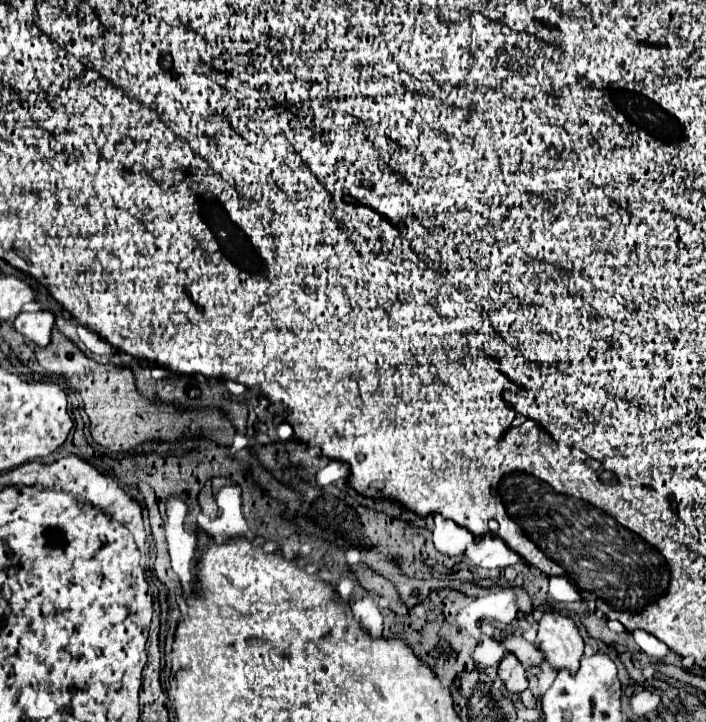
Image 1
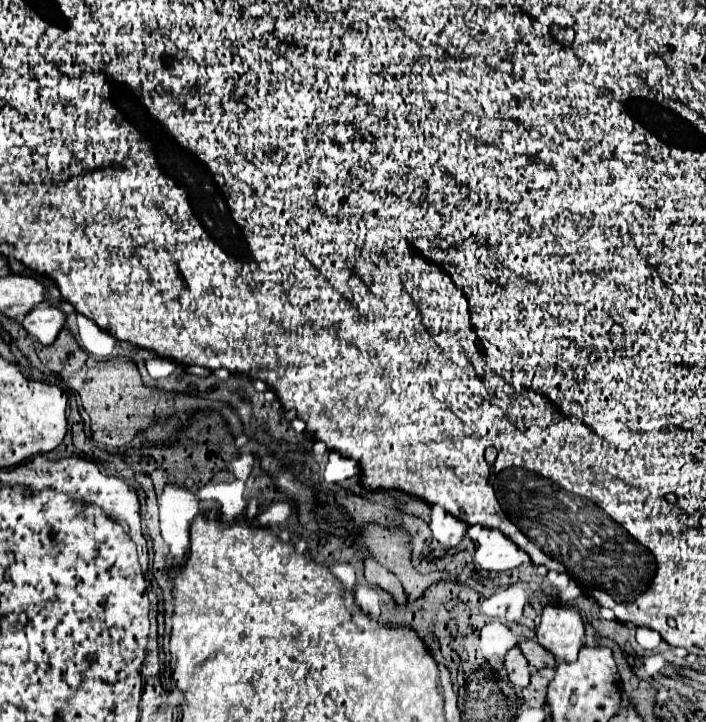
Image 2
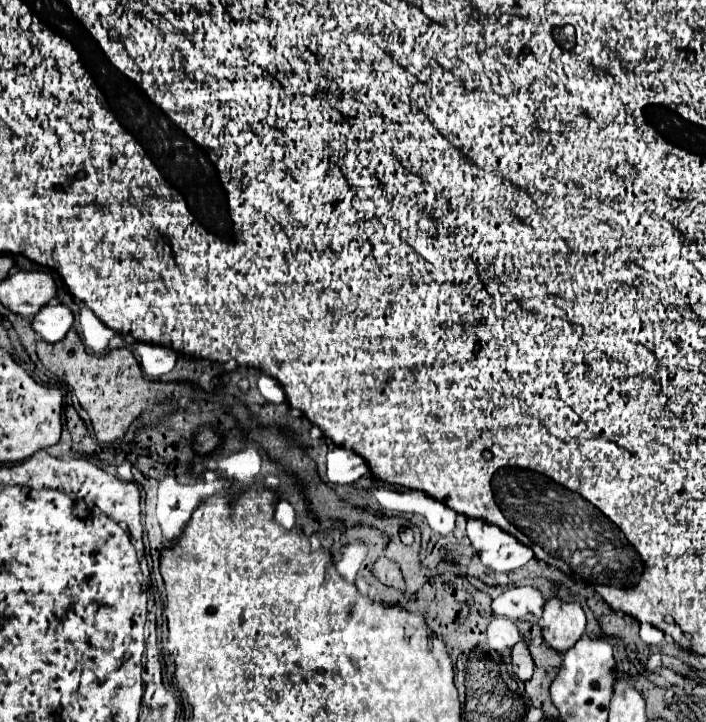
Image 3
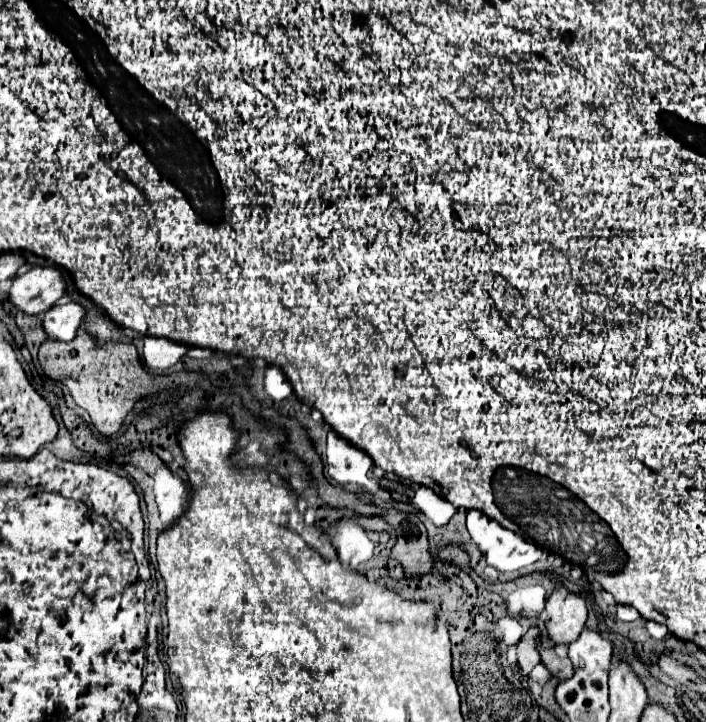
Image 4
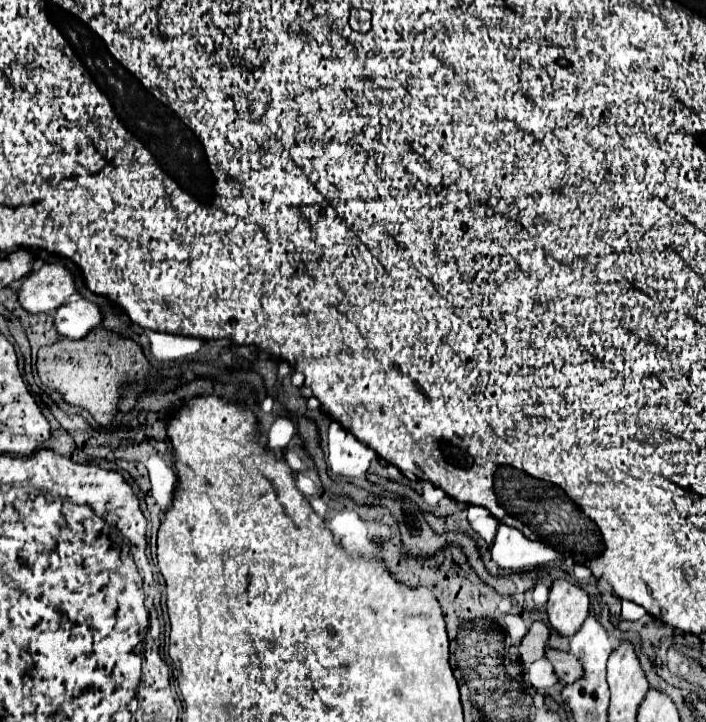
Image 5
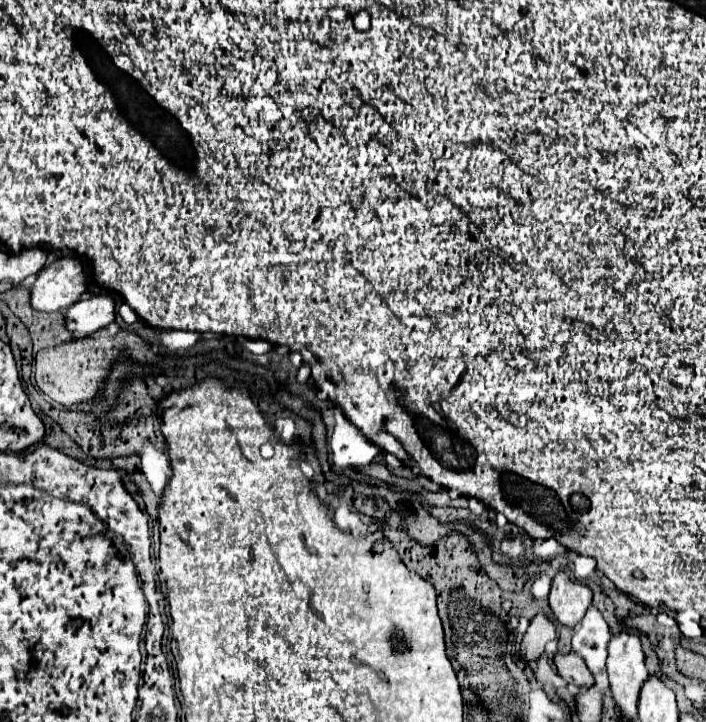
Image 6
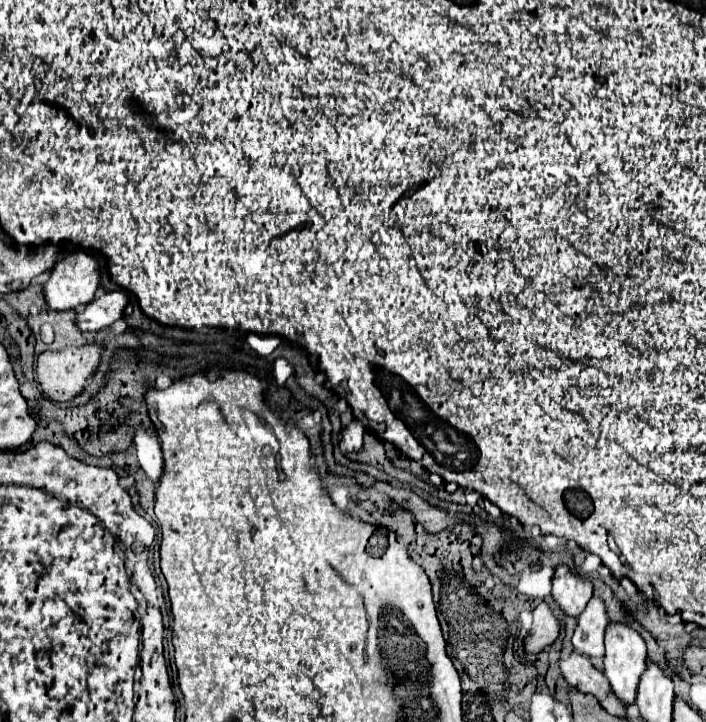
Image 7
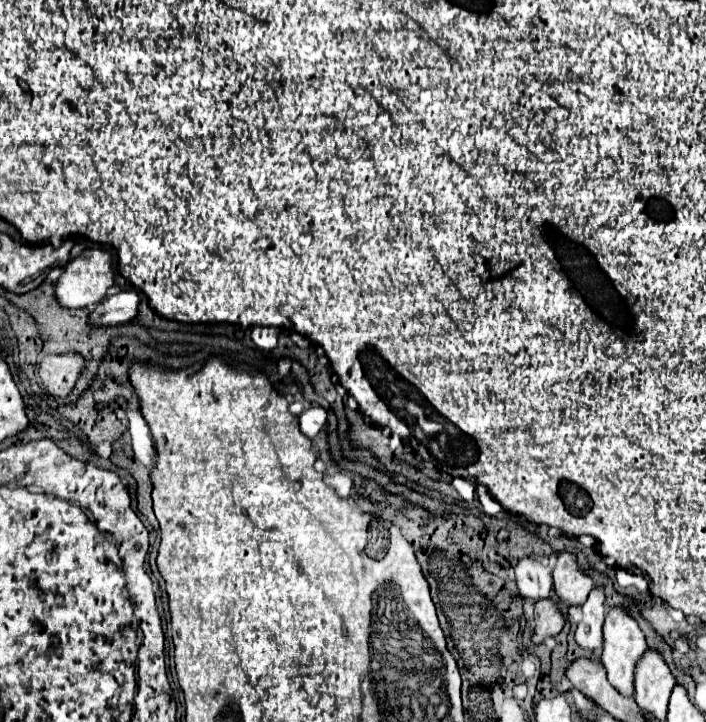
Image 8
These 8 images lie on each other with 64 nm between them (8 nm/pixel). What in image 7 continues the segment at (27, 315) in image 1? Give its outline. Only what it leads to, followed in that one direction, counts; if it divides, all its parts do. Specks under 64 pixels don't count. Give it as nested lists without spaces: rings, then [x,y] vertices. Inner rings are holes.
[[[106,292],[82,310],[76,310],[76,326],[82,332],[98,332],[102,328],[108,328],[112,322],[124,318],[124,306],[128,304],[126,292]]]

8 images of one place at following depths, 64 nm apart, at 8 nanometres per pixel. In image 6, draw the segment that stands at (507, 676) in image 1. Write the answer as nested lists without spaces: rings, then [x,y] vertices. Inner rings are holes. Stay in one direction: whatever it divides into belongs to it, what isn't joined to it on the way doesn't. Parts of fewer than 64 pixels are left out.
[[[538,614],[530,622],[530,626],[528,626],[526,634],[524,634],[520,654],[528,662],[534,662],[544,654],[544,646],[548,644],[548,640],[554,640],[554,638],[556,638],[556,626],[544,614]]]

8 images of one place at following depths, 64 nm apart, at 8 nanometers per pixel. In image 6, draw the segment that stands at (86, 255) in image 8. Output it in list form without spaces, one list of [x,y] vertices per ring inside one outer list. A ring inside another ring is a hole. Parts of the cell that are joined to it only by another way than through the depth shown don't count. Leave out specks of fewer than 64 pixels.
[[[66,256],[44,266],[30,288],[30,304],[38,312],[64,312],[86,290],[86,268],[80,258]]]

